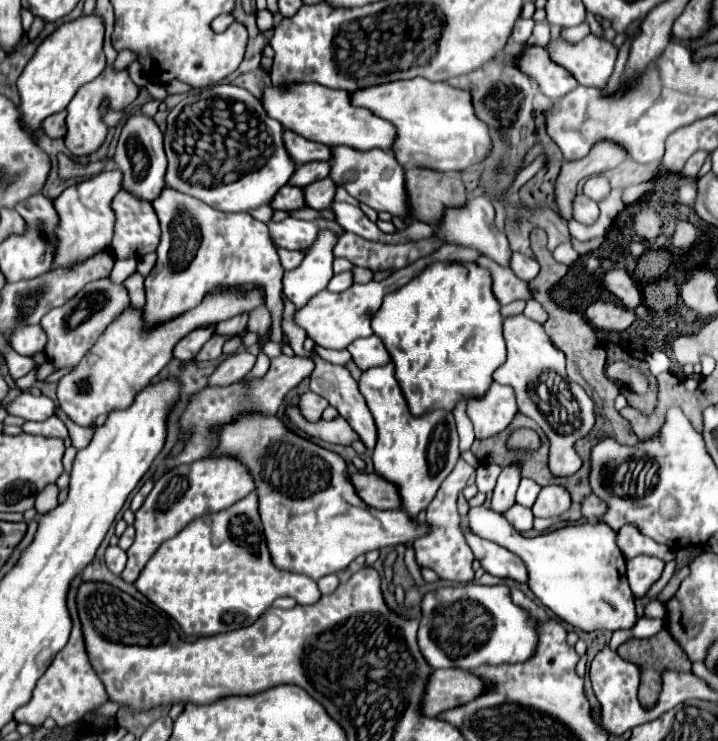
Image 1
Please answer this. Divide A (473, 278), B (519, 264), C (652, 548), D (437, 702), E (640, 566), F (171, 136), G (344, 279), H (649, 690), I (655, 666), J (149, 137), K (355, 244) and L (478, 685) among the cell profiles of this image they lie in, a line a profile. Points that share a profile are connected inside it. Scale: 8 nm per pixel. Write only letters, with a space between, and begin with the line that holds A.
A
B
C
D L
E
F
G
H I
J
K

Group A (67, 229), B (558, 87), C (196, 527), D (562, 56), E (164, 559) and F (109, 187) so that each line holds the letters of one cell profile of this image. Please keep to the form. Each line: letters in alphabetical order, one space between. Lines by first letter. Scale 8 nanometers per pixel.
A F
B
C E
D

